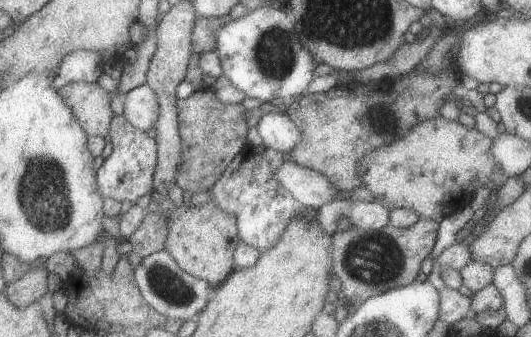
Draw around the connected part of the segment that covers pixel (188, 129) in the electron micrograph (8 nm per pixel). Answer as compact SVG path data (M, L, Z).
M208 87L196 89L186 98L177 99L175 104L182 154L175 184L182 191L192 193L209 190L247 142L249 127L244 116L247 111L240 103L222 104Z

